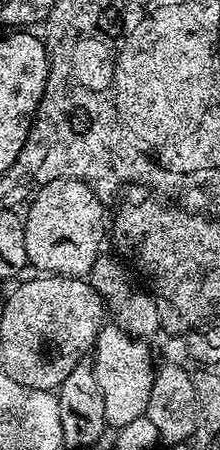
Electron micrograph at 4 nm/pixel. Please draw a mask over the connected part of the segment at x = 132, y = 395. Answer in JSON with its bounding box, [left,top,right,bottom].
[92,324,156,428]

